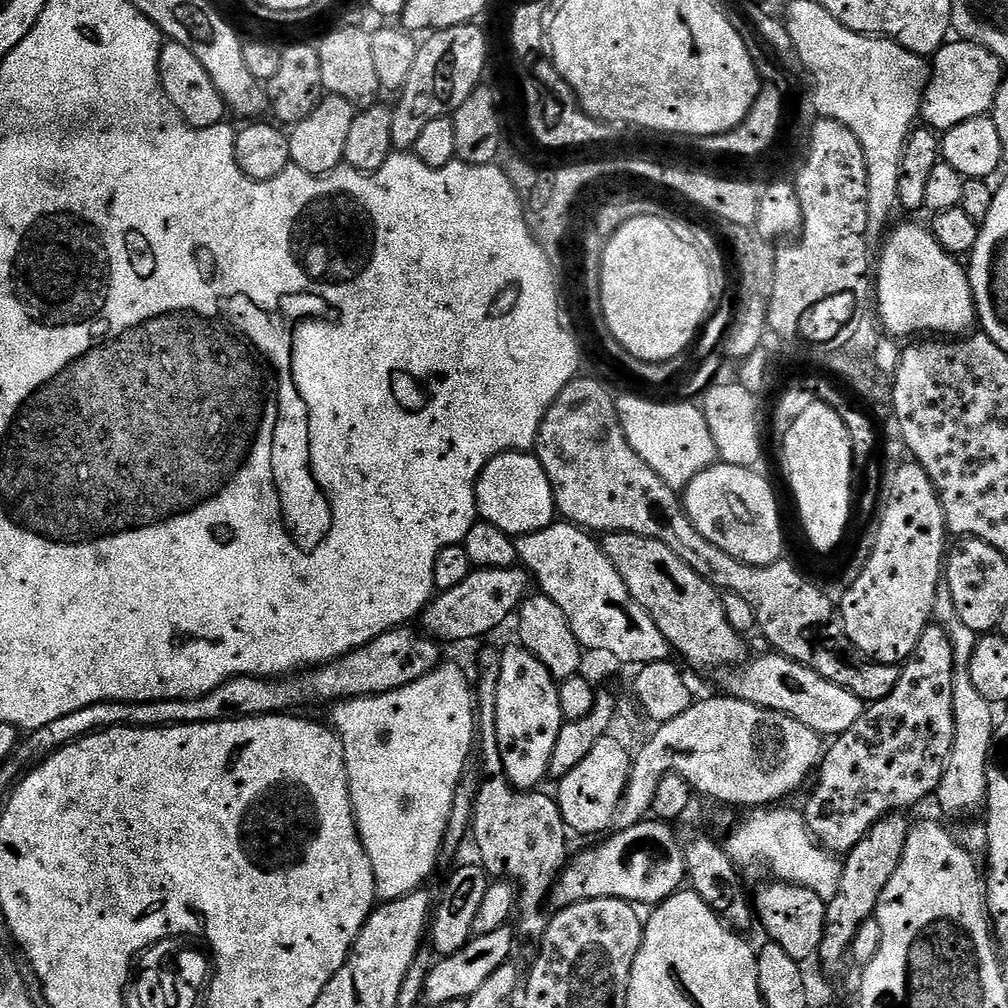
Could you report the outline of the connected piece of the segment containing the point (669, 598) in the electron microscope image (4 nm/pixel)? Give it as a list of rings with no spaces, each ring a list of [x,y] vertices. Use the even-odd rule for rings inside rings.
[[[610,532],[603,537],[604,553],[614,562],[630,594],[654,618],[673,653],[696,668],[731,670],[747,661],[748,644],[741,633],[726,622],[723,595],[706,578],[694,574],[670,546],[654,538],[629,532]]]

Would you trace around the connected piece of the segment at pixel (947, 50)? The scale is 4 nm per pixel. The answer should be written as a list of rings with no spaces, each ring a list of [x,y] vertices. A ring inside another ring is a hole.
[[[957,39],[955,41],[956,44],[952,44],[953,42],[945,43],[943,48],[937,50],[936,55],[931,57],[930,60],[930,79],[928,82],[928,89],[924,91],[924,103],[922,105],[922,116],[925,120],[927,127],[935,130],[937,133],[943,134],[945,132],[949,132],[954,126],[958,126],[962,122],[966,122],[970,118],[978,118],[979,116],[988,116],[992,111],[992,107],[994,106],[994,98],[998,94],[998,90],[1000,89],[1001,80],[1005,79],[1006,72],[1004,72],[1005,65],[1001,62],[997,56],[992,53],[990,50],[986,50],[980,44],[974,44],[967,40]]]

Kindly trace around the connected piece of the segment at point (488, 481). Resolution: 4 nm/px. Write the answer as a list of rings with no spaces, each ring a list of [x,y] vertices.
[[[531,451],[504,452],[484,467],[476,483],[476,510],[483,523],[498,526],[512,538],[548,528],[558,516],[550,478]]]

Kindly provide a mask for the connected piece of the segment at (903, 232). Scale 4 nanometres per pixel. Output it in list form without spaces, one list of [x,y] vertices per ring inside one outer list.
[[[900,224],[896,229],[893,227],[887,233],[886,239],[883,241],[884,249],[880,252],[880,269],[878,267],[874,272],[874,300],[880,303],[880,320],[884,323],[884,328],[889,337],[901,338],[900,336],[912,336],[915,332],[928,332],[924,334],[964,334],[969,331],[971,324],[977,323],[976,319],[976,303],[974,302],[974,294],[972,287],[968,281],[967,267],[957,257],[951,256],[943,246],[938,242],[938,238],[932,233],[931,227],[920,224]]]

